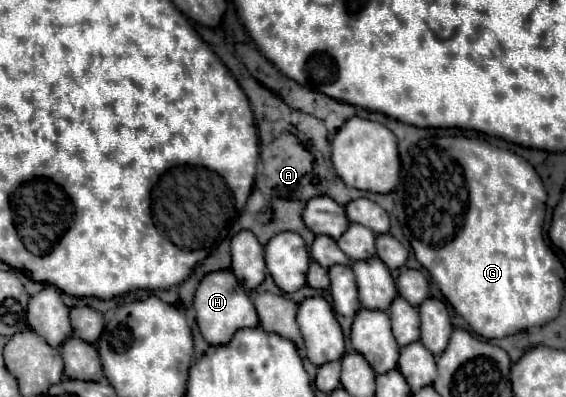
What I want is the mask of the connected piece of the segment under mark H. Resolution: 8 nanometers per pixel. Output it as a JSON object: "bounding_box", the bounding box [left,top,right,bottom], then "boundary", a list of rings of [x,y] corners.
{"bounding_box":[194,271,258,345],"boundary":[[[212,271],[202,277],[194,293],[194,311],[196,311],[198,329],[210,345],[224,345],[232,339],[236,329],[258,325],[256,309],[252,307],[248,293],[244,291],[236,275],[232,275],[232,271]]]}

